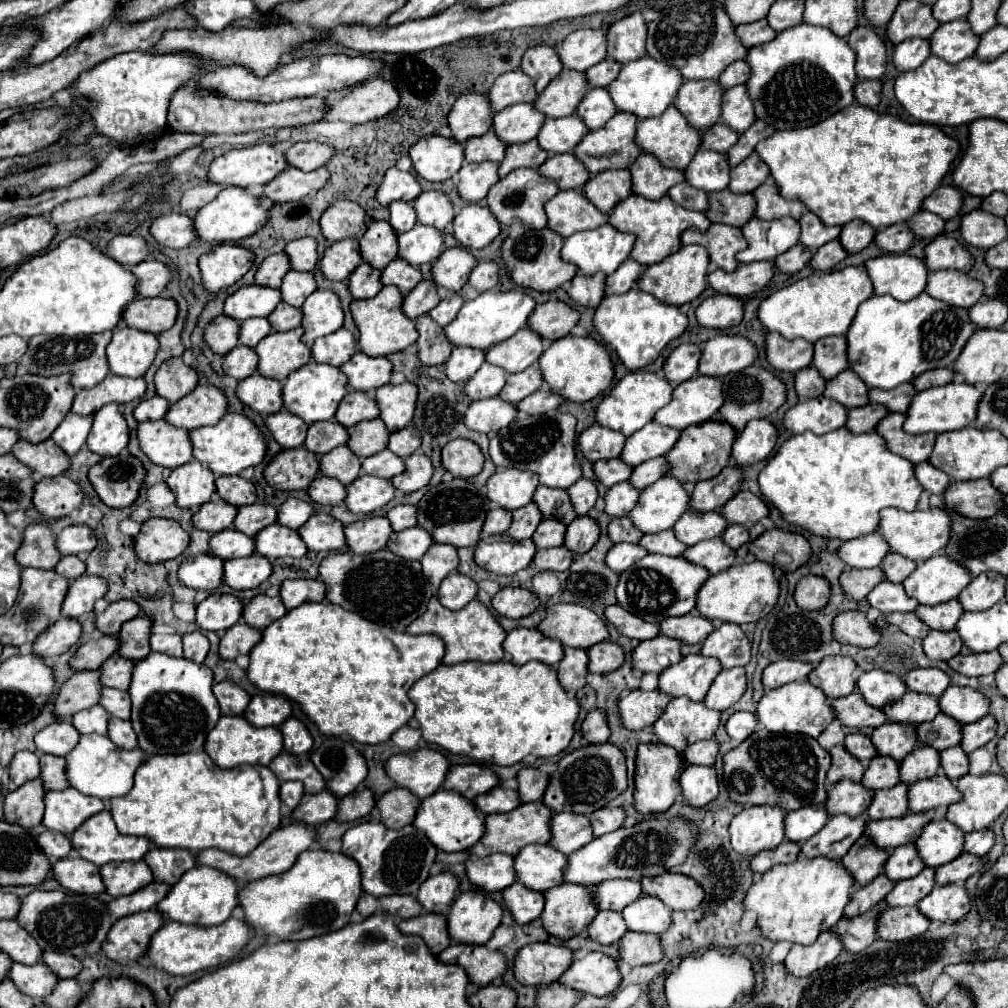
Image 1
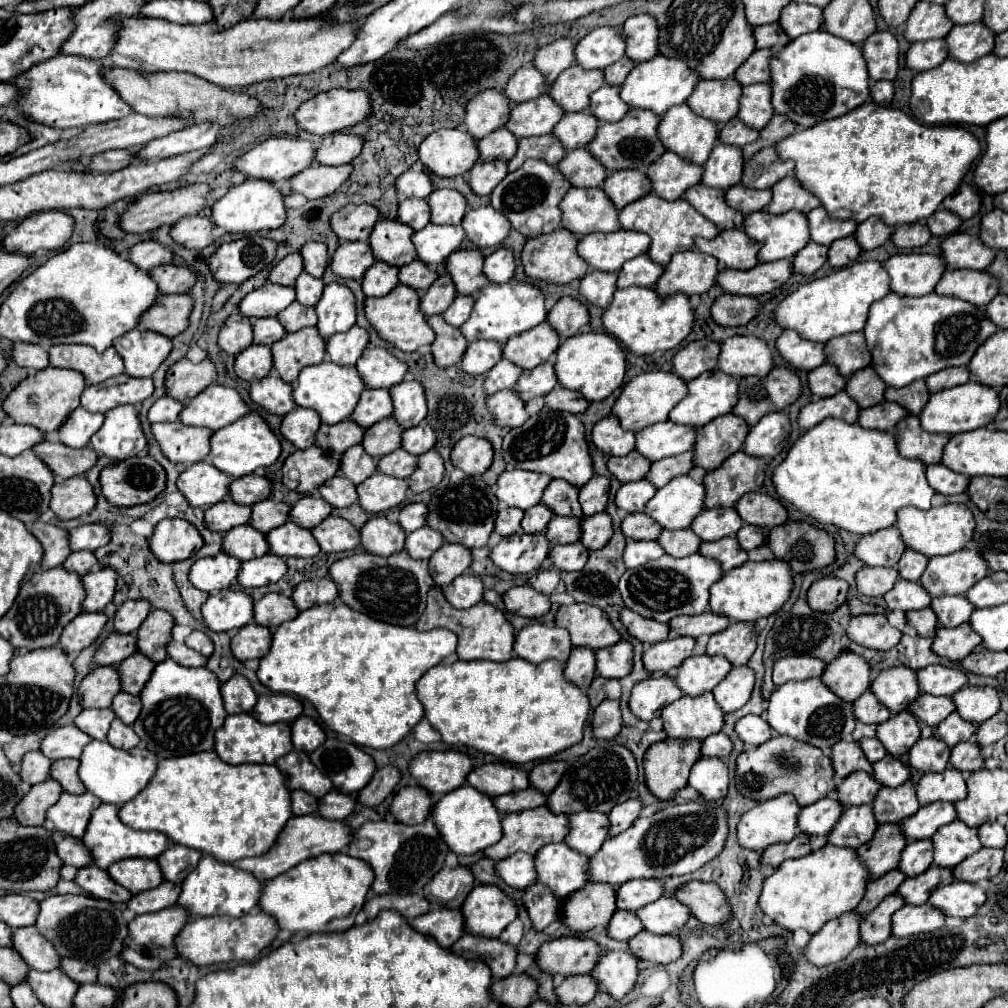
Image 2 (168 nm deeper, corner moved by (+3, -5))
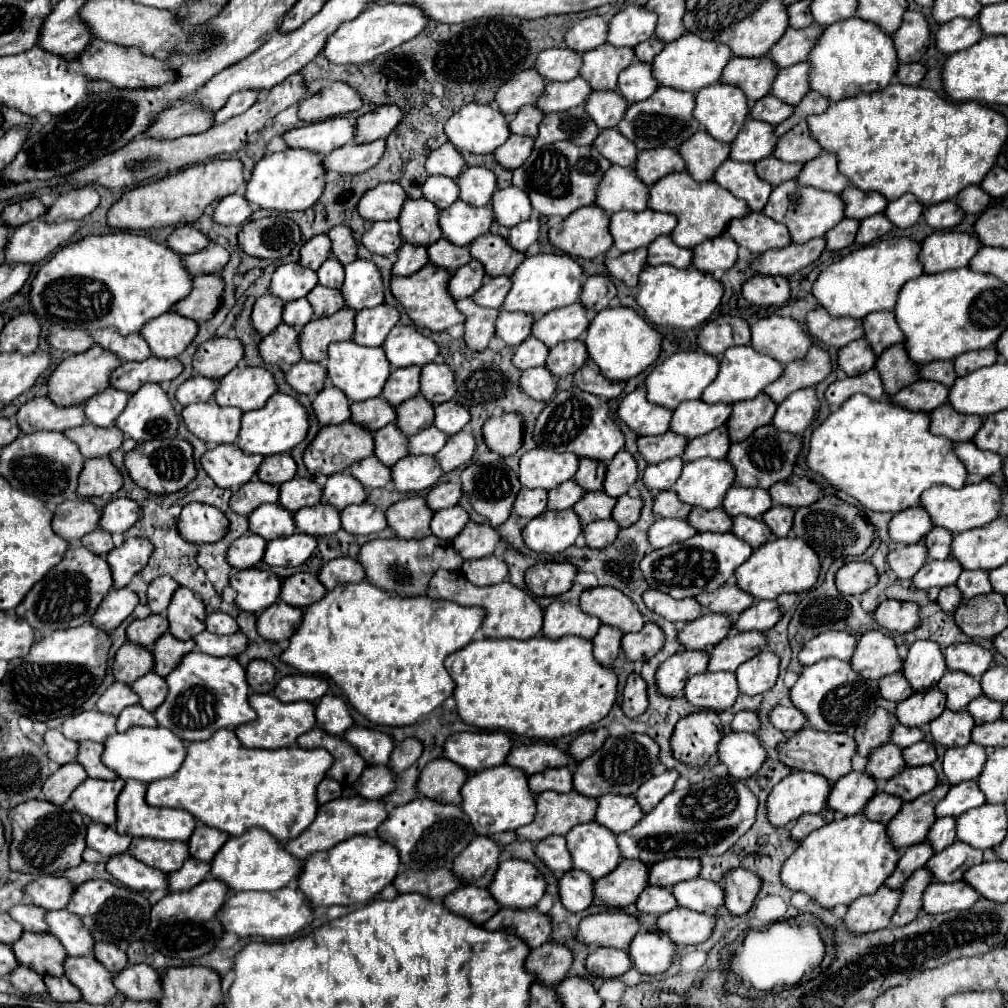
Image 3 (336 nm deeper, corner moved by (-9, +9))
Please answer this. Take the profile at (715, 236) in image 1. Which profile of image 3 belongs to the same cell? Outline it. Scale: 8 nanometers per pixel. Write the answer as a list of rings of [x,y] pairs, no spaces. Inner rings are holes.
[[[751,212],[745,218],[731,220],[727,232],[739,246],[745,246],[755,254],[791,244],[789,230],[783,224],[765,216],[763,212]]]

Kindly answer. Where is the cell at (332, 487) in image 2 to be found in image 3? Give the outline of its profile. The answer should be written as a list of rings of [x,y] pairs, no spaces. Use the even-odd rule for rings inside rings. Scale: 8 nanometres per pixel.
[[[369,456],[357,464],[351,466],[349,470],[365,488],[383,488],[391,482],[391,468],[381,464],[375,456]]]

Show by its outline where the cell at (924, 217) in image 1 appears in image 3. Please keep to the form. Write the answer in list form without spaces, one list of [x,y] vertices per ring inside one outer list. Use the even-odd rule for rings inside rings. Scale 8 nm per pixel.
[[[973,184],[973,186],[969,186],[969,188],[965,188],[965,190],[959,192],[957,204],[967,214],[981,214],[991,204],[991,196],[987,192],[983,192],[977,184]]]

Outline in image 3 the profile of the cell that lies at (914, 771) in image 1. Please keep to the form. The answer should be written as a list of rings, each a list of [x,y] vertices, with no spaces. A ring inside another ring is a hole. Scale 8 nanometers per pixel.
[[[945,710],[939,718],[935,718],[929,724],[929,732],[933,740],[945,748],[967,746],[971,742],[973,726],[975,726],[975,720],[967,710],[961,710],[961,712]]]

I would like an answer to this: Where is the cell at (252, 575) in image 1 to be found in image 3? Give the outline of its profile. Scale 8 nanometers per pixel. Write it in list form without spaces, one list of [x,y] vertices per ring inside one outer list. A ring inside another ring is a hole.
[[[293,534],[287,538],[277,538],[267,544],[265,558],[269,566],[301,566],[317,548],[315,536]]]

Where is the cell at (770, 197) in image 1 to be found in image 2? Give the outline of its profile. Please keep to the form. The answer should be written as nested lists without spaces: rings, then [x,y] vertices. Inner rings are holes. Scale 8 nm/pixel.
[[[787,176],[781,182],[773,184],[771,192],[773,192],[773,198],[765,206],[765,210],[773,216],[781,216],[789,210],[801,210],[803,214],[807,214],[809,210],[813,210],[821,204],[813,194],[803,190],[793,176]]]

